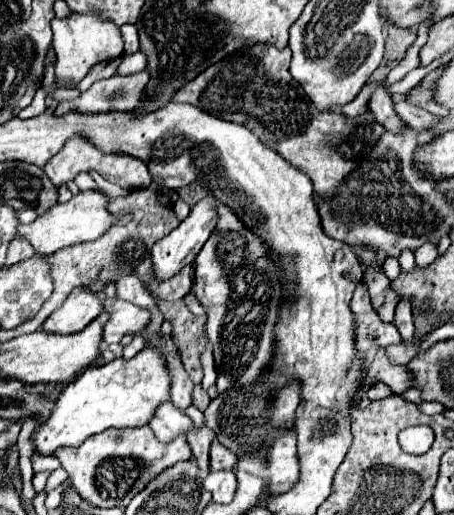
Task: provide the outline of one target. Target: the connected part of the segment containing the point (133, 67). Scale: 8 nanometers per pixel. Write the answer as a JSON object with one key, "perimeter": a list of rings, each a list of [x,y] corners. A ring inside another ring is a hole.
{"perimeter":[[[134,53],[134,55],[126,55],[124,61],[122,61],[122,67],[120,67],[120,75],[132,75],[132,73],[140,73],[146,69],[146,55],[144,53]],[[128,65],[128,71],[122,73],[122,67]]]}

